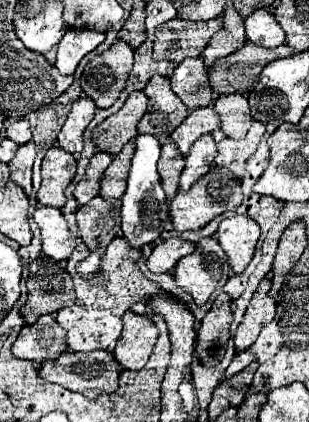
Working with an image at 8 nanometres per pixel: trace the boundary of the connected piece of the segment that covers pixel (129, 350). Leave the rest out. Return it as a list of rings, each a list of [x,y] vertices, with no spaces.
[[[134,311],[124,313],[122,321],[124,321],[124,329],[114,349],[114,357],[124,369],[138,371],[146,365],[152,353],[152,347],[158,337],[158,329],[148,315],[138,315]]]

